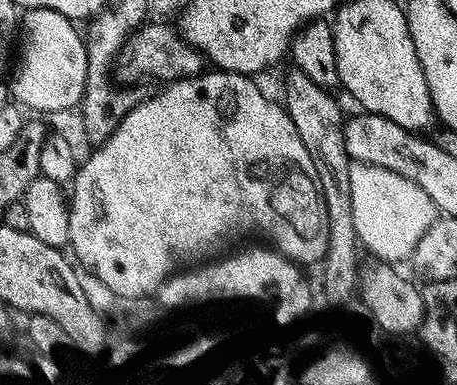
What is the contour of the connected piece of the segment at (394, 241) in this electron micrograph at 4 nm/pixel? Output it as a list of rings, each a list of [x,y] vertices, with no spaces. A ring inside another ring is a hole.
[[[352,162],[349,169],[352,185],[353,225],[358,242],[369,247],[385,261],[407,259],[415,252],[415,246],[429,229],[433,220],[433,204],[429,193],[412,179],[398,175],[375,164]]]

